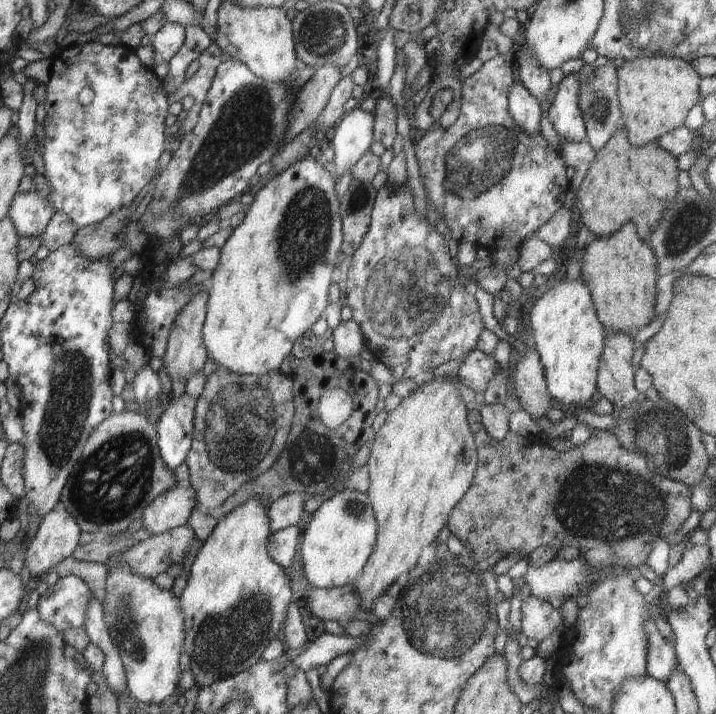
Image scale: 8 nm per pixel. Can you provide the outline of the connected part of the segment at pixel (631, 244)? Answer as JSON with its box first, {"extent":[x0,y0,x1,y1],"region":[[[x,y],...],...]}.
{"extent":[581,222,658,336],"region":[[[627,222],[606,238],[590,239],[581,267],[581,279],[589,288],[598,320],[605,332],[635,336],[656,316],[656,280],[658,264],[653,249],[637,233],[636,225]]]}

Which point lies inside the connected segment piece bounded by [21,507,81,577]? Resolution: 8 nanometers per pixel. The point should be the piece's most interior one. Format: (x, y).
(57, 536)

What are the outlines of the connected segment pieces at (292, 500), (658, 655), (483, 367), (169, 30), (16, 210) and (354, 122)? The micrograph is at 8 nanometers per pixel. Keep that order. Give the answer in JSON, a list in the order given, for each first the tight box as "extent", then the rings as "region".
[{"extent":[268,492,306,533],"region":[[[292,492],[276,499],[268,506],[268,520],[272,533],[297,526],[301,522],[306,497]]]},{"extent":[642,619,677,684],"region":[[[653,619],[644,622],[642,626],[648,636],[647,674],[666,684],[677,664],[675,645],[660,634]]]},{"extent":[456,349,498,394],"region":[[[474,349],[462,360],[456,378],[476,394],[485,392],[490,380],[496,378],[498,364],[493,355]]]},{"extent":[151,24,184,64],"region":[[[163,24],[151,36],[152,50],[155,64],[169,62],[169,60],[184,46],[184,28],[180,24]]]},{"extent":[7,190,55,238],"region":[[[35,190],[16,193],[7,216],[20,237],[34,238],[46,230],[55,212],[54,204],[45,194]]]},{"extent":[327,106,374,182],"region":[[[358,106],[353,111],[345,112],[332,128],[332,139],[327,144],[335,152],[331,174],[336,182],[370,149],[373,142],[374,119],[373,113]]]}]

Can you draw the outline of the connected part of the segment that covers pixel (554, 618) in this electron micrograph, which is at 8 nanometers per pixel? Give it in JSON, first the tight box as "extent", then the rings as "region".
{"extent":[521,596,566,641],"region":[[[529,596],[521,604],[521,632],[527,638],[542,641],[554,630],[566,628],[562,613],[549,602]]]}

